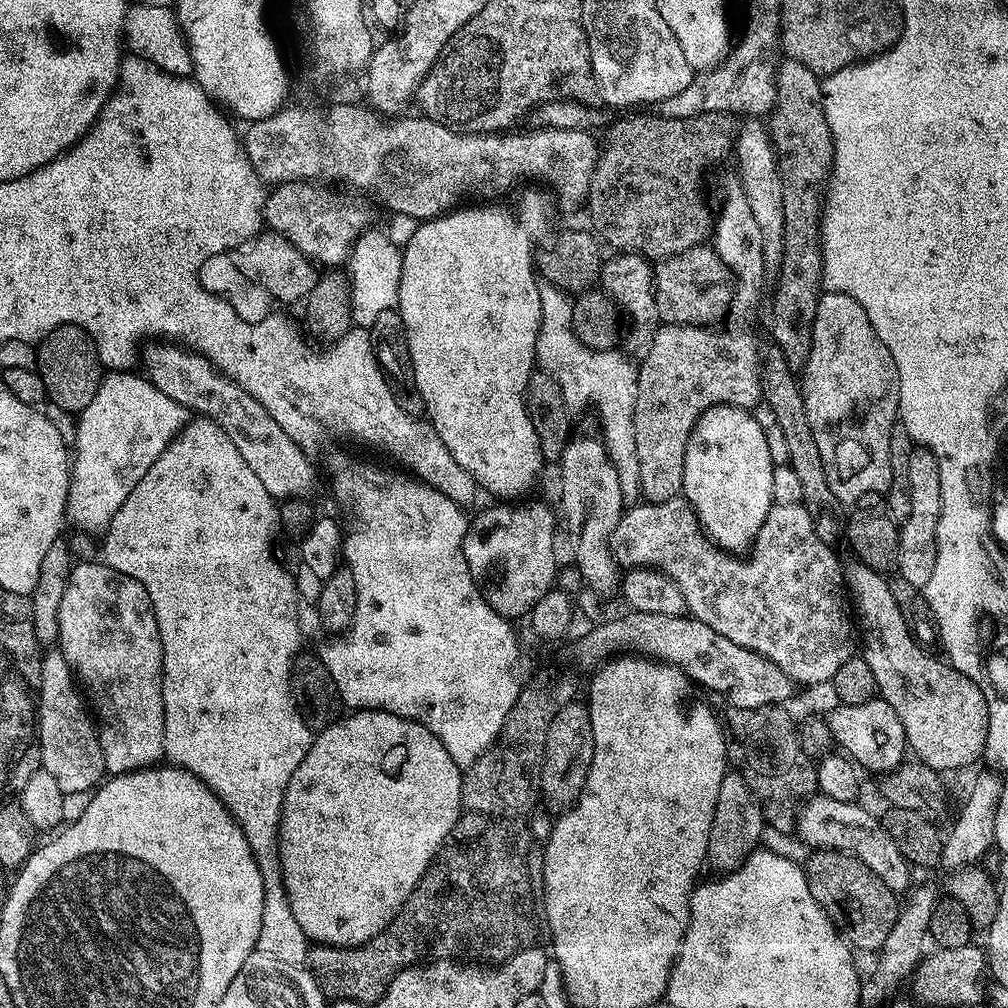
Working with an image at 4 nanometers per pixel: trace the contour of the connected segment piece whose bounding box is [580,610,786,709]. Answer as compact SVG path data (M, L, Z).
M635 610L625 613L617 620L608 620L590 629L581 638L580 652L586 659L602 662L616 653L647 654L663 663L675 664L693 684L717 692L722 699L729 700L733 709L766 707L770 704L768 688L785 683L784 673L779 672L764 656L730 642L730 638L722 638L718 630L710 630L710 626L691 615L671 616Z

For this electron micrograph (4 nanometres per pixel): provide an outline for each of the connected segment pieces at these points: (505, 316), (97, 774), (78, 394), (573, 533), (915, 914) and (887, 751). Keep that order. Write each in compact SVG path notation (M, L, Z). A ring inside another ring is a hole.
M528 196L524 204L524 213L521 214L520 220L510 209L503 208L500 204L480 204L477 208L457 207L455 210L448 210L430 220L417 223L414 238L410 238L410 242L404 244L400 253L402 270L400 271L396 308L404 323L404 333L408 339L408 349L414 366L414 382L424 403L424 416L438 434L438 438L442 438L442 446L450 450L450 458L454 458L454 462L458 462L458 466L462 466L466 474L474 477L483 491L485 488L486 491L493 492L496 498L523 497L520 495L535 482L536 475L540 472L540 464L542 465L538 434L534 434L534 426L530 426L524 391L536 364L536 343L542 318L541 303L537 299L538 291L532 288L532 271L530 271L528 252L532 252L532 247L538 243L539 236L536 235L540 232L540 224L548 220L547 214L544 213L548 204L540 196Z
M58 650L45 651L40 662L38 744L39 740L38 760L40 756L41 762L44 763L41 764L43 771L48 772L54 782L58 782L58 790L65 794L88 794L105 779L104 755L97 725L86 707L85 697L78 687L72 667Z
M63 324L48 332L36 348L34 371L42 378L45 397L62 410L78 414L98 394L102 379L102 365L96 353L96 343L76 324Z
M571 437L558 461L560 467L560 509L566 520L568 542L581 574L594 584L610 581L618 566L612 556L611 536L623 516L625 503L618 474L610 462L608 450L599 438Z
M932 882L915 885L909 893L910 900L903 905L901 914L897 918L893 930L886 942L879 949L878 964L868 981L863 981L860 988L860 998L863 1003L874 1002L879 996L892 991L902 980L908 979L915 973L926 952L929 935L930 917L934 912L934 906L940 897L940 890Z
M873 698L861 705L840 704L827 717L833 741L842 747L843 755L855 762L861 769L888 774L899 767L906 756L906 741L902 722L894 714L894 706L885 700ZM905 752L905 756L904 756ZM904 756L904 757L903 757ZM864 767L864 768L863 768Z

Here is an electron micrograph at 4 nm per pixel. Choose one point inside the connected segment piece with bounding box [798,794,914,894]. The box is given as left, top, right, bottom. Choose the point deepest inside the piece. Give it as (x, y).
(847, 827)

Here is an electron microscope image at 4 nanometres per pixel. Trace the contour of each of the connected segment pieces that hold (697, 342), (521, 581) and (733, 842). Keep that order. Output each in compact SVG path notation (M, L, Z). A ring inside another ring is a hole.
M673 322L657 327L652 343L643 353L644 361L636 368L636 401L634 402L634 446L638 446L638 474L640 495L647 503L657 504L674 500L681 495L686 462L686 442L698 418L710 406L729 404L749 410L759 404L765 395L760 381L760 340L748 324L733 328L701 326L691 322Z
M532 500L529 504L520 504L524 502L496 502L493 508L488 508L485 512L480 512L475 517L471 517L468 533L464 539L464 553L466 554L466 564L470 566L470 574L478 581L480 585L480 591L483 592L486 602L490 602L490 606L498 614L509 618L517 618L516 616L527 617L531 613L532 607L538 602L538 598L542 598L542 594L553 591L554 585L552 584L556 580L556 518L558 522L558 516L555 512L552 513L552 508L548 504L543 504L540 500Z
M740 771L725 772L722 786L718 786L718 802L714 806L714 822L710 826L708 839L710 864L716 868L724 868L723 870L739 867L749 853L756 851L764 830L766 831L764 810L761 808L757 793L752 791Z

